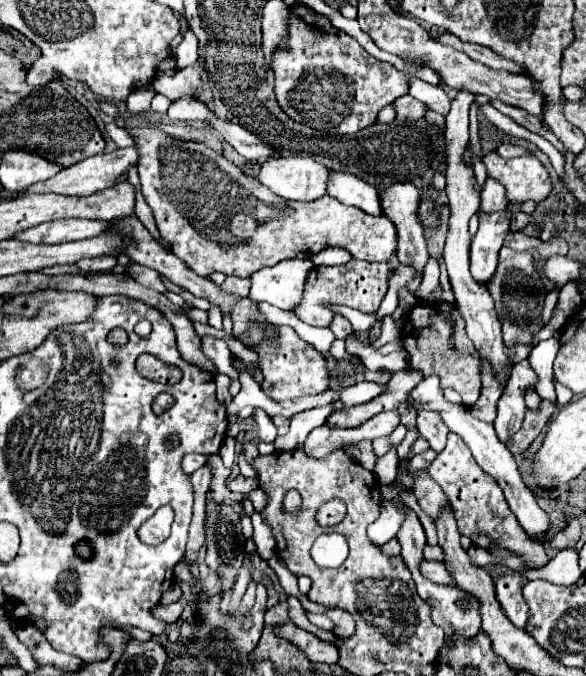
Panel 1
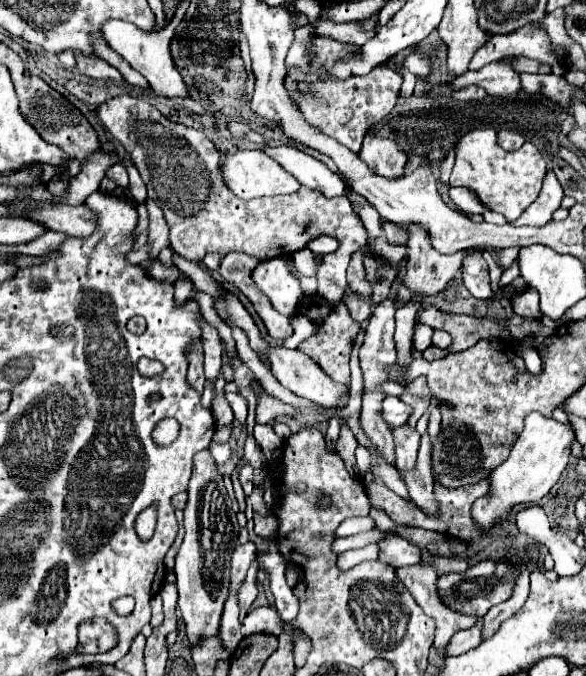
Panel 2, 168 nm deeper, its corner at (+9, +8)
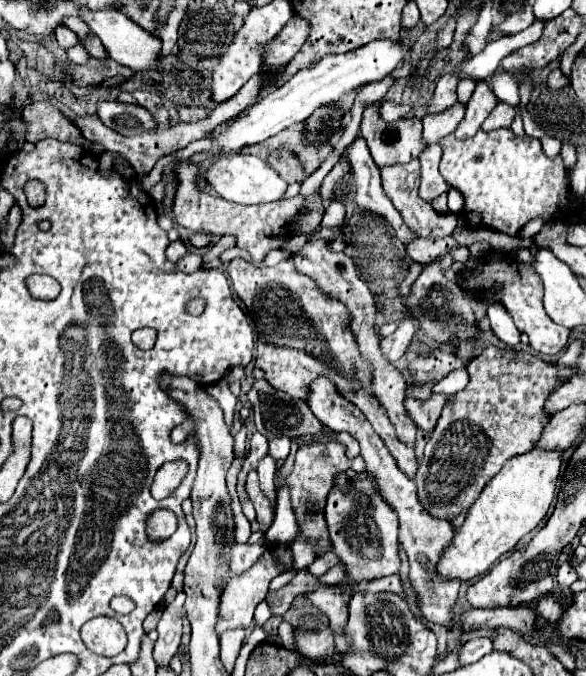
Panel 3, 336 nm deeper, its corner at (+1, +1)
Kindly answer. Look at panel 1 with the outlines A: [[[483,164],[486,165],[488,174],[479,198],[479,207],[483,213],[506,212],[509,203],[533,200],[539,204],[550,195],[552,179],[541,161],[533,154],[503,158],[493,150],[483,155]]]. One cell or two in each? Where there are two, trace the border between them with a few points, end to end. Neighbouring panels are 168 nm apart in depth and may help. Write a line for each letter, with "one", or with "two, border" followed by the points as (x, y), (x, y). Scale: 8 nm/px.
A: two, border (488, 176), (494, 177), (503, 185), (506, 192), (505, 196), (510, 202)

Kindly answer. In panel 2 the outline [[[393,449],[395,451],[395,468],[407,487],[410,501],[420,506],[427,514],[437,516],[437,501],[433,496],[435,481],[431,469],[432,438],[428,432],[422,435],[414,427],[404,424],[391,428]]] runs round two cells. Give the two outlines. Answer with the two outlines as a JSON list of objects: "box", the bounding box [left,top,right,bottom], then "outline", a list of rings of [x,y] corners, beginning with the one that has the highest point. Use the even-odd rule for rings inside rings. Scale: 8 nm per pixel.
[{"box":[391,424,421,470],"outline":[[[404,424],[391,428],[393,449],[395,451],[395,468],[410,470],[416,464],[421,434],[414,427]]]},{"box":[398,432,437,516],"outline":[[[425,432],[421,435],[416,464],[410,470],[398,470],[407,487],[410,501],[420,506],[427,514],[437,516],[437,501],[433,496],[435,481],[431,469],[432,438]]]}]

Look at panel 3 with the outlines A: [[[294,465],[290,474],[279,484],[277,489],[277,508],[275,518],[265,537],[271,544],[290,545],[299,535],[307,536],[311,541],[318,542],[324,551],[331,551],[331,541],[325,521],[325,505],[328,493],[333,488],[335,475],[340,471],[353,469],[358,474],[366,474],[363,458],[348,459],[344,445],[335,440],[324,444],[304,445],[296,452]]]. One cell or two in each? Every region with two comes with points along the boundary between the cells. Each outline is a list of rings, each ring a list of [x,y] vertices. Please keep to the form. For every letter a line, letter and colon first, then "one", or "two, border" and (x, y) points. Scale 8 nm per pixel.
A: two, border (280, 485), (286, 484), (288, 486), (290, 503), (295, 513), (299, 534)

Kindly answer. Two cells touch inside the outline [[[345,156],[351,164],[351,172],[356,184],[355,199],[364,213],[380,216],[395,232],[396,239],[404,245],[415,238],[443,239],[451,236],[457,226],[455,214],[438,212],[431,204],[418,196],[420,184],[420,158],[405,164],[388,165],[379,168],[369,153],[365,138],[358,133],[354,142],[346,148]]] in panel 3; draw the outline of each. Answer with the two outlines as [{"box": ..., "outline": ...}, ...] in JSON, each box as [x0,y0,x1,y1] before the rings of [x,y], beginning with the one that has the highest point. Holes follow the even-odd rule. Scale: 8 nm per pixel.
[{"box":[345,133,416,245],"outline":[[[358,133],[354,142],[346,148],[345,156],[351,164],[356,184],[355,199],[364,213],[380,216],[395,232],[396,239],[404,245],[415,240],[416,235],[404,223],[398,210],[393,206],[382,189],[381,173],[369,153],[365,138]]]},{"box":[379,158,457,239],"outline":[[[415,158],[411,162],[405,164],[388,165],[379,168],[381,173],[382,189],[385,196],[391,200],[393,206],[398,210],[404,223],[415,233],[420,239],[443,239],[451,236],[453,230],[457,226],[457,217],[455,214],[438,212],[431,204],[424,202],[418,196],[418,188],[420,184],[420,158]]]}]

